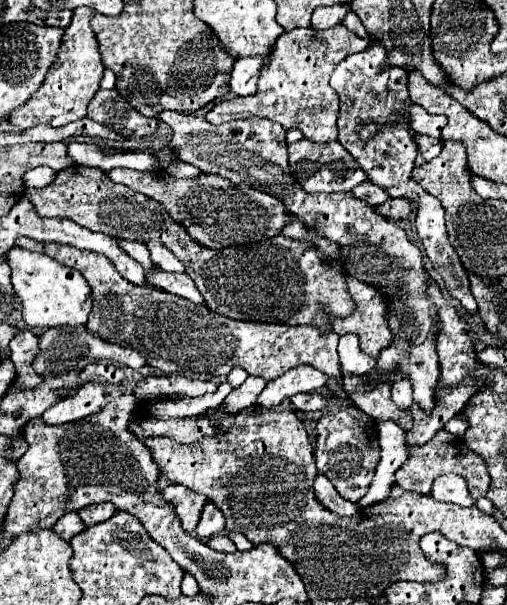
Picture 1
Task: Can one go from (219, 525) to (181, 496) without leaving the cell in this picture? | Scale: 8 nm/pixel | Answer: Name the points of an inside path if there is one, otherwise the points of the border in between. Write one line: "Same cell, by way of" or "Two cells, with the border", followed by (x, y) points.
Two cells, with the border (195, 530), (197, 528), (197, 525), (199, 524), (204, 506), (209, 501)

